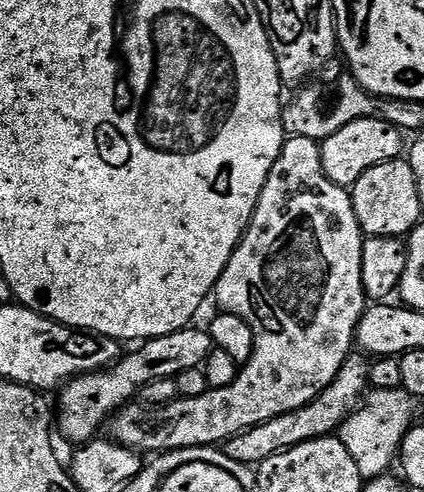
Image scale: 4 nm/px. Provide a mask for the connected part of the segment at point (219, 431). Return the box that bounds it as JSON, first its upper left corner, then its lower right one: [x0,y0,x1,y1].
[109,136,369,456]

